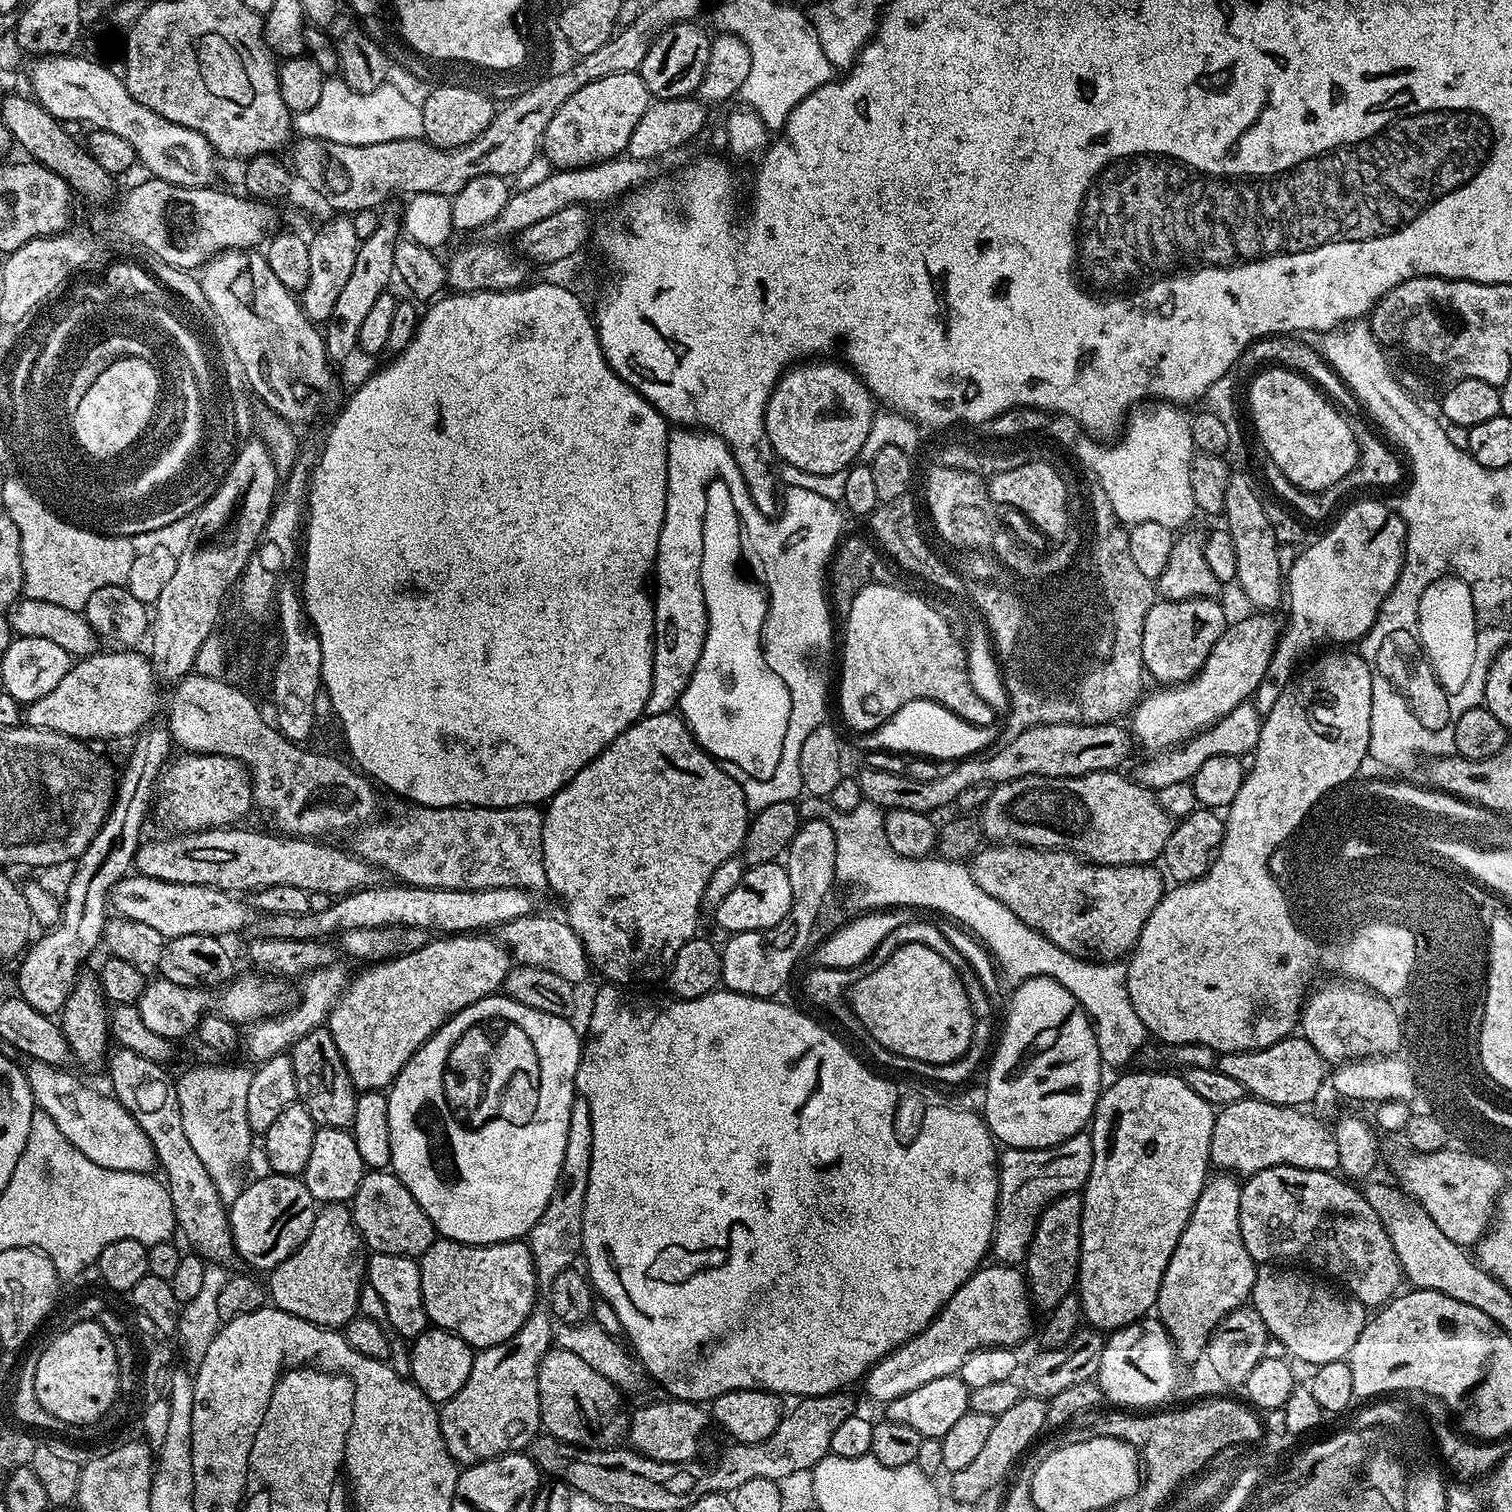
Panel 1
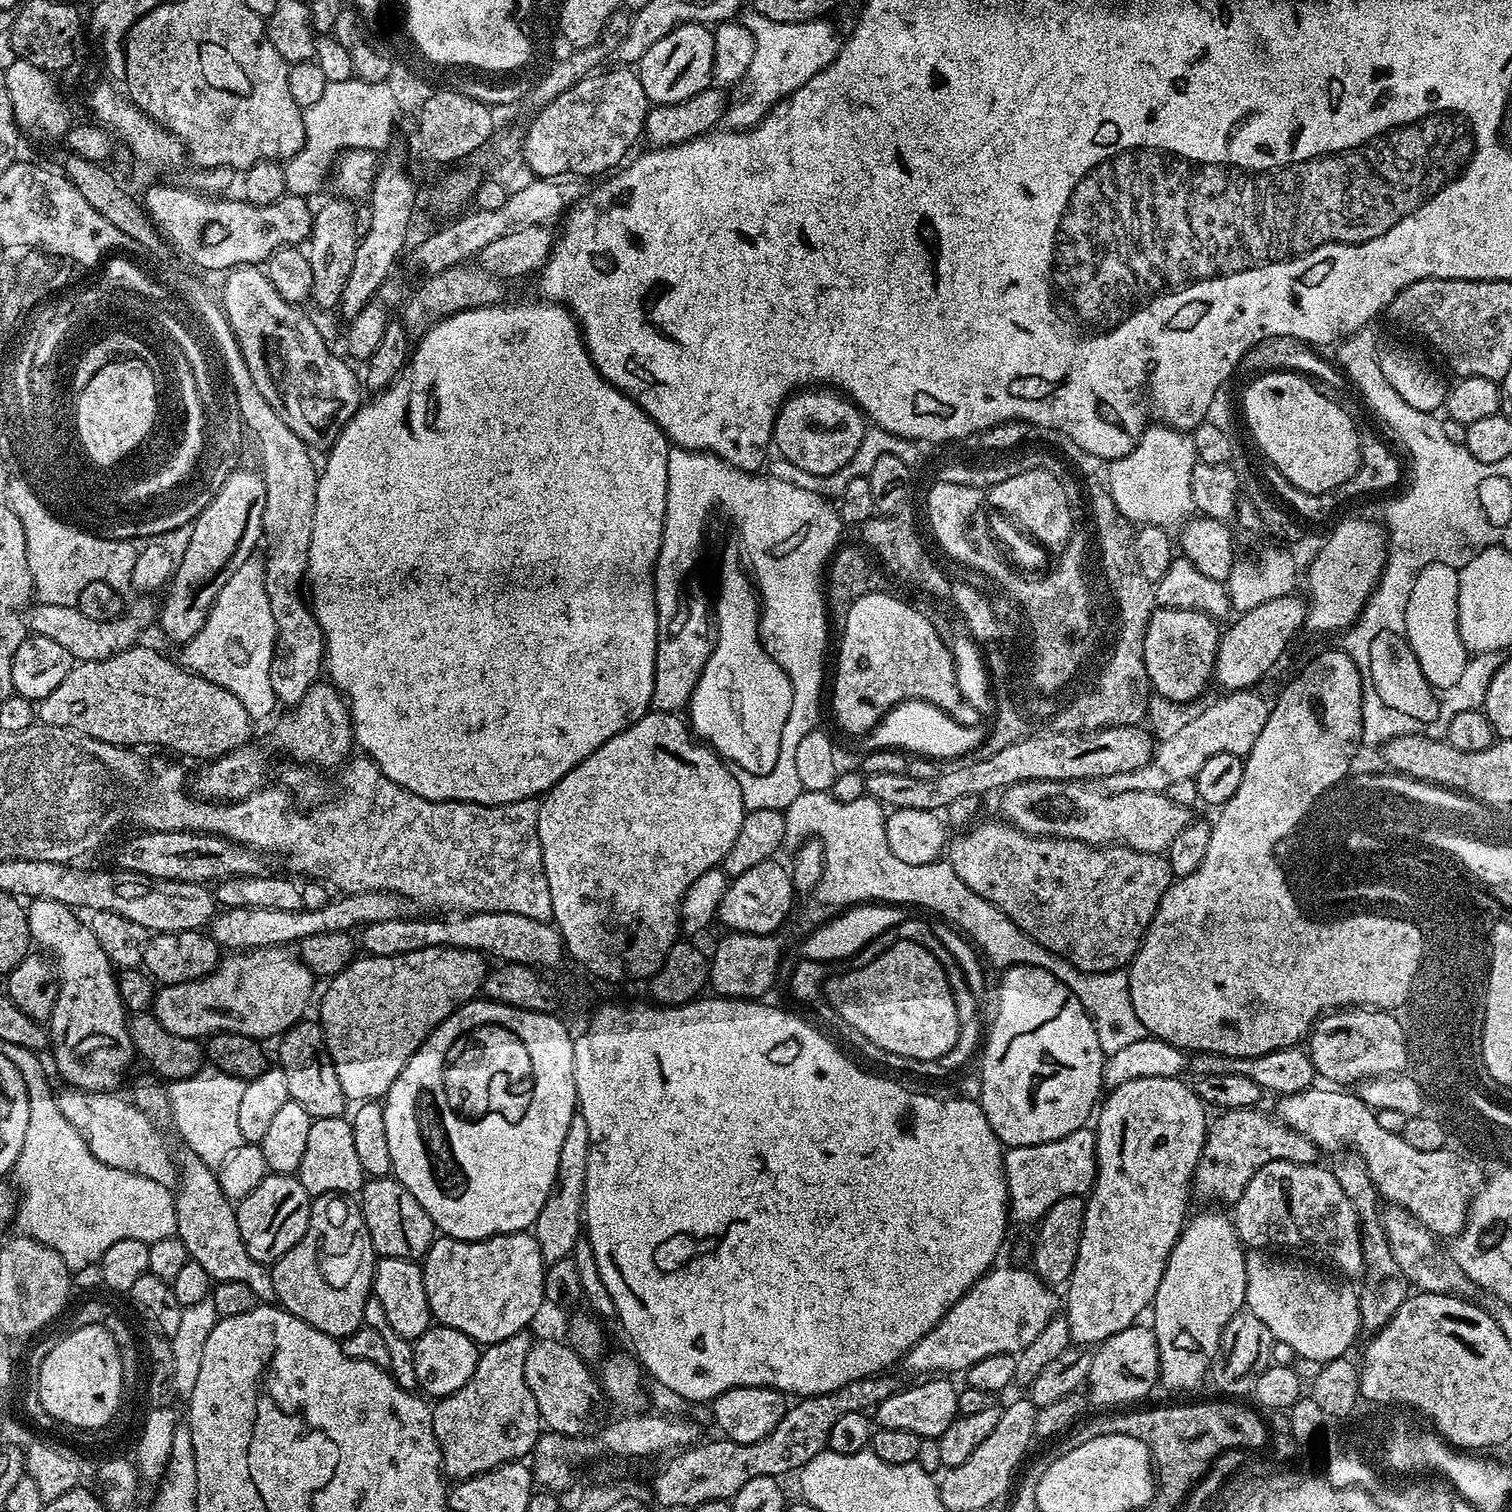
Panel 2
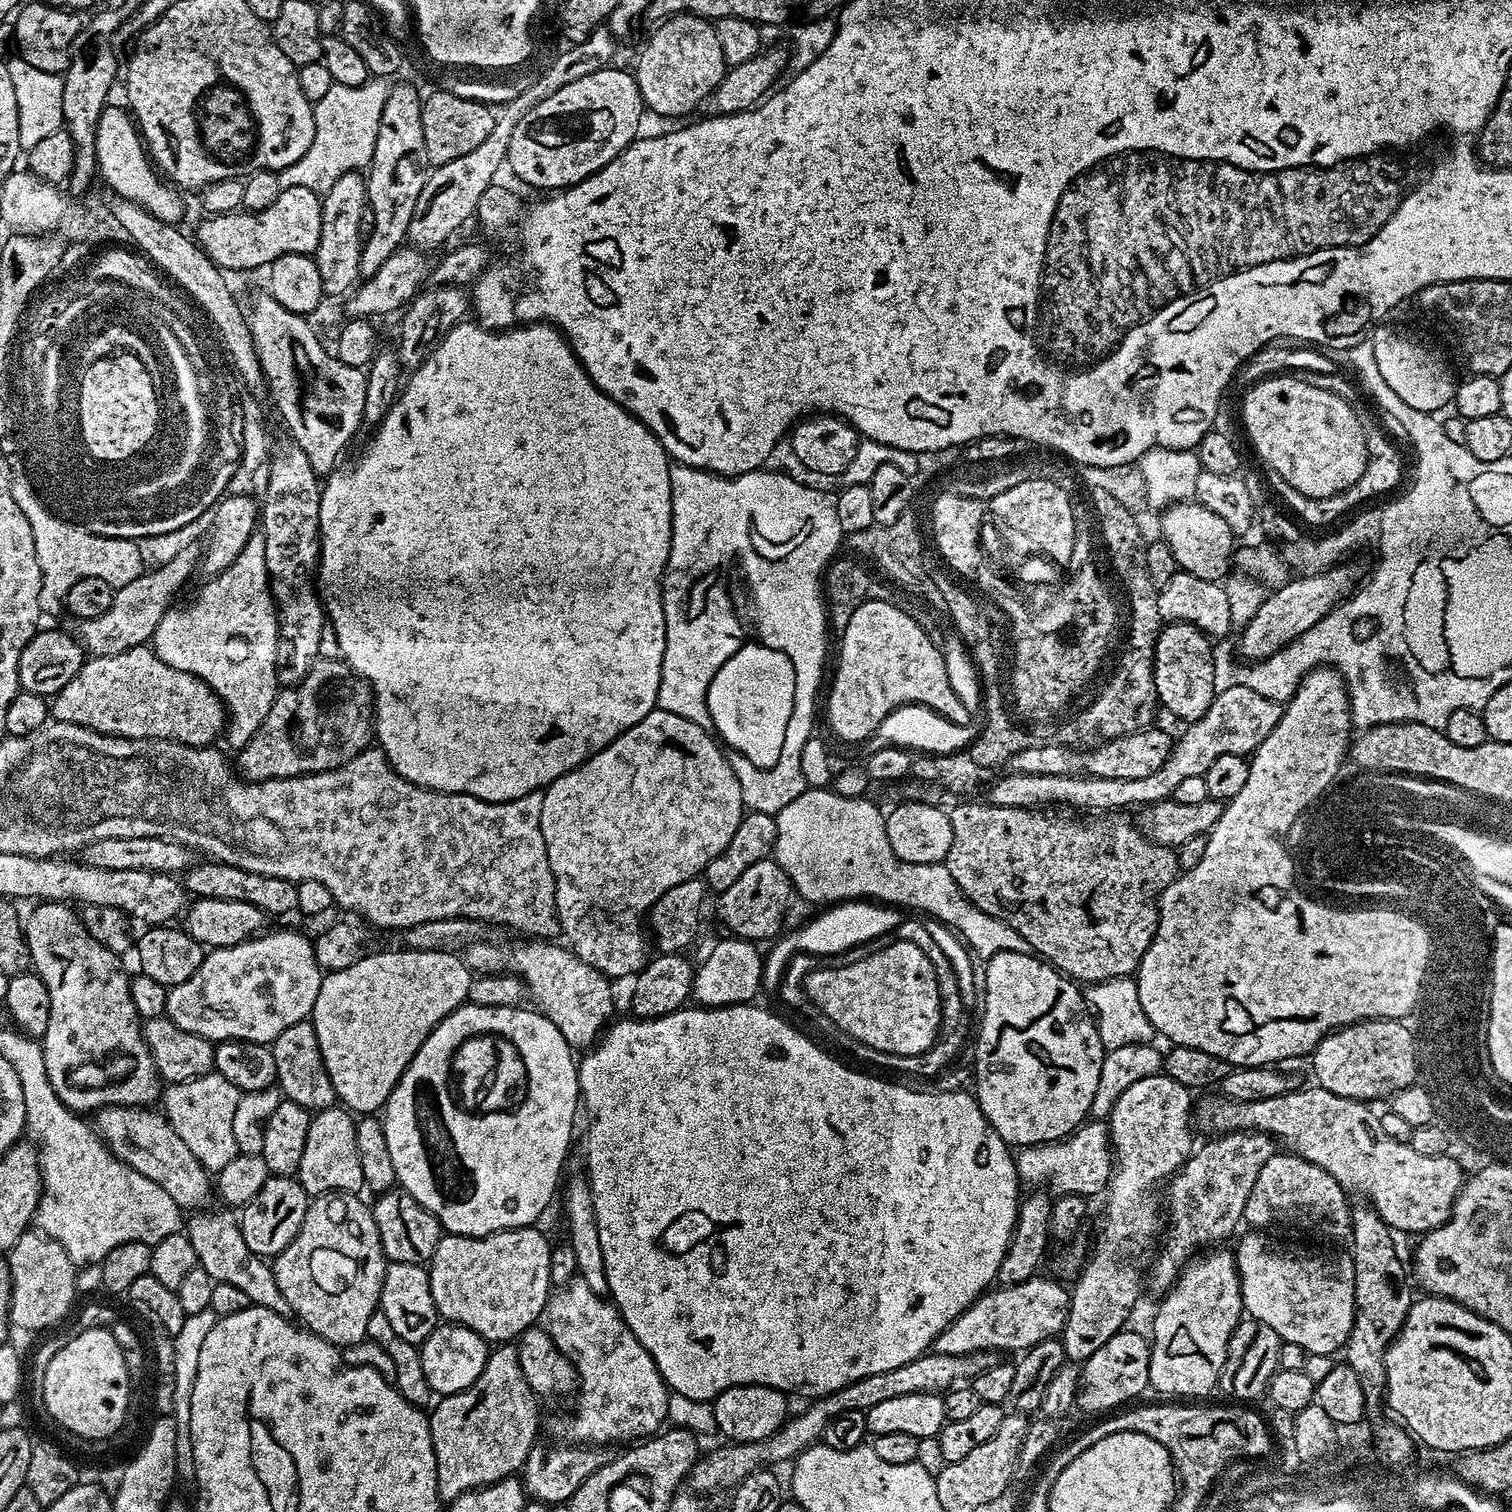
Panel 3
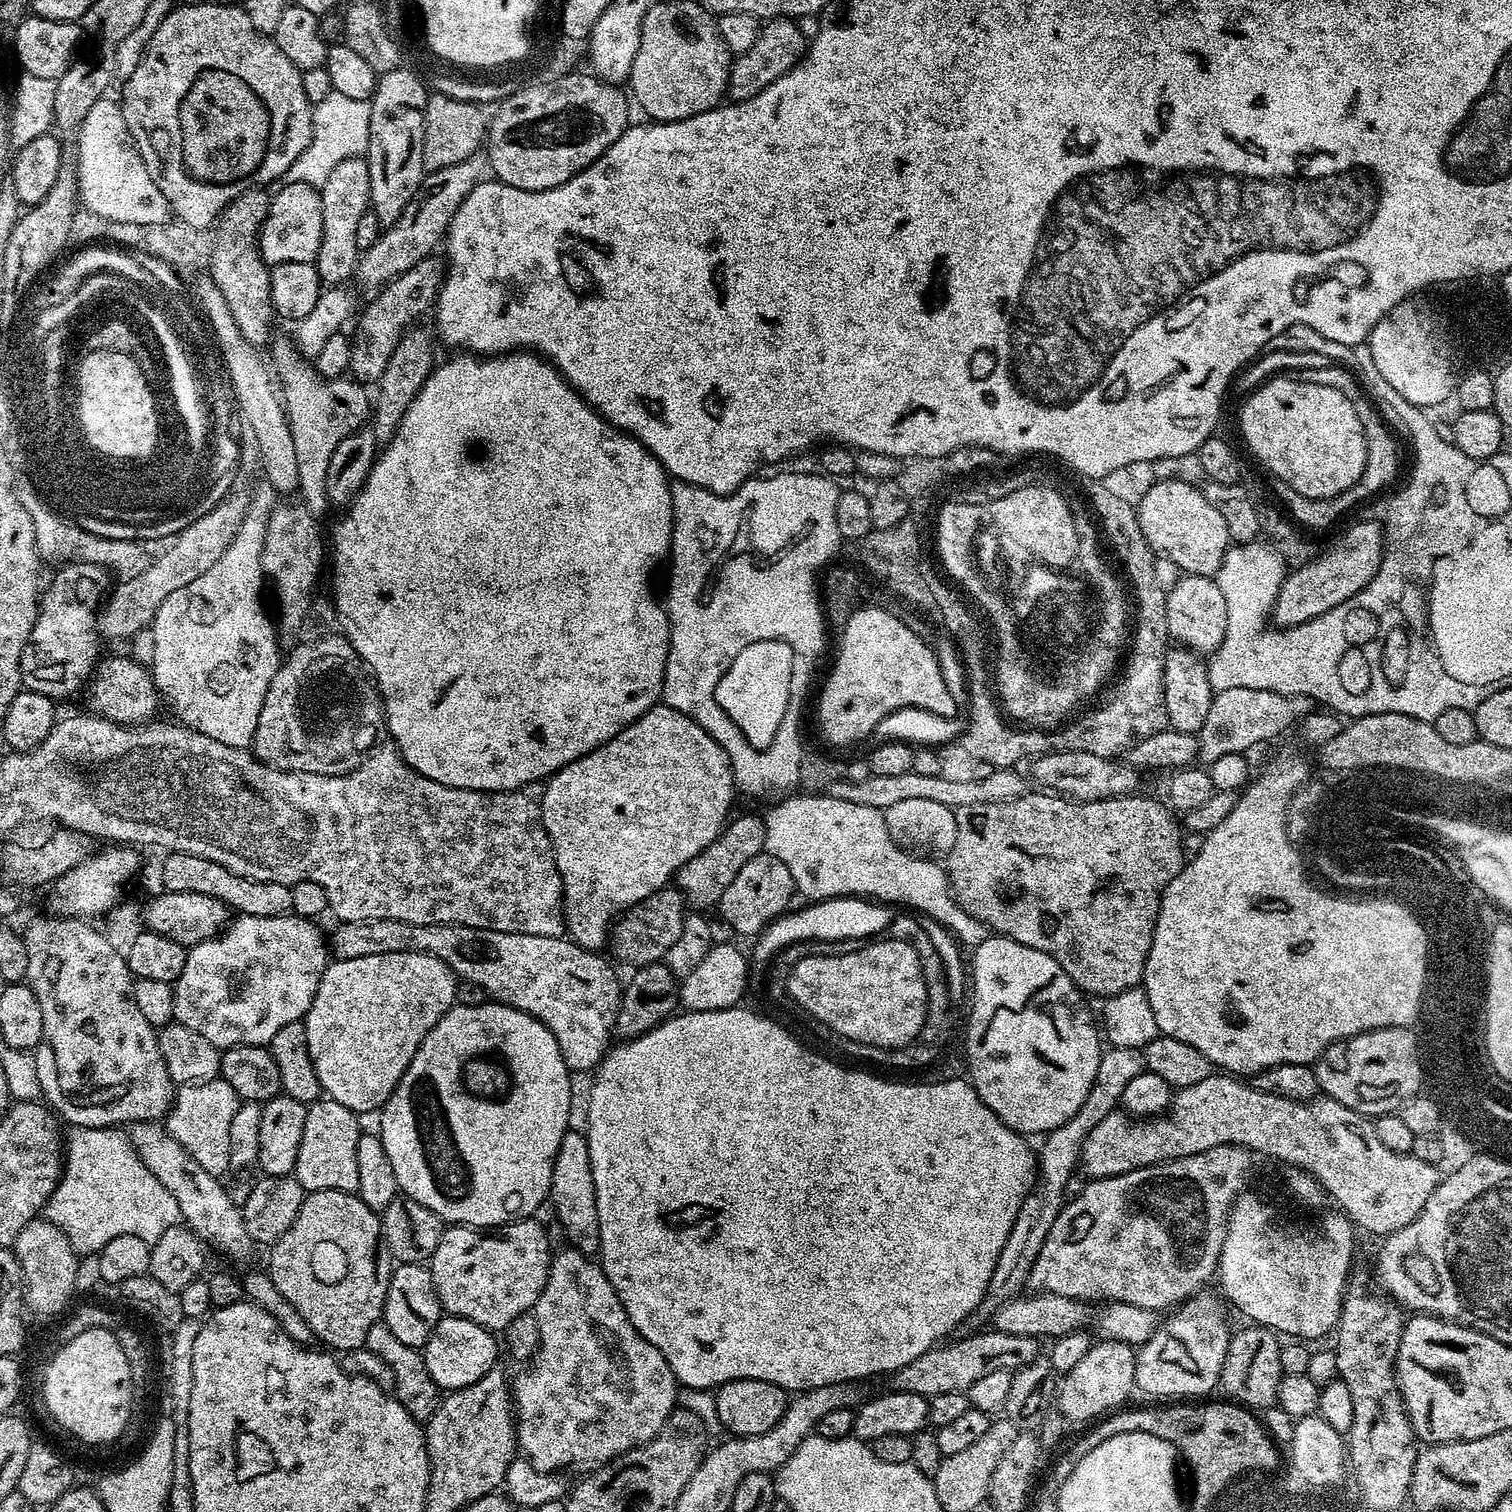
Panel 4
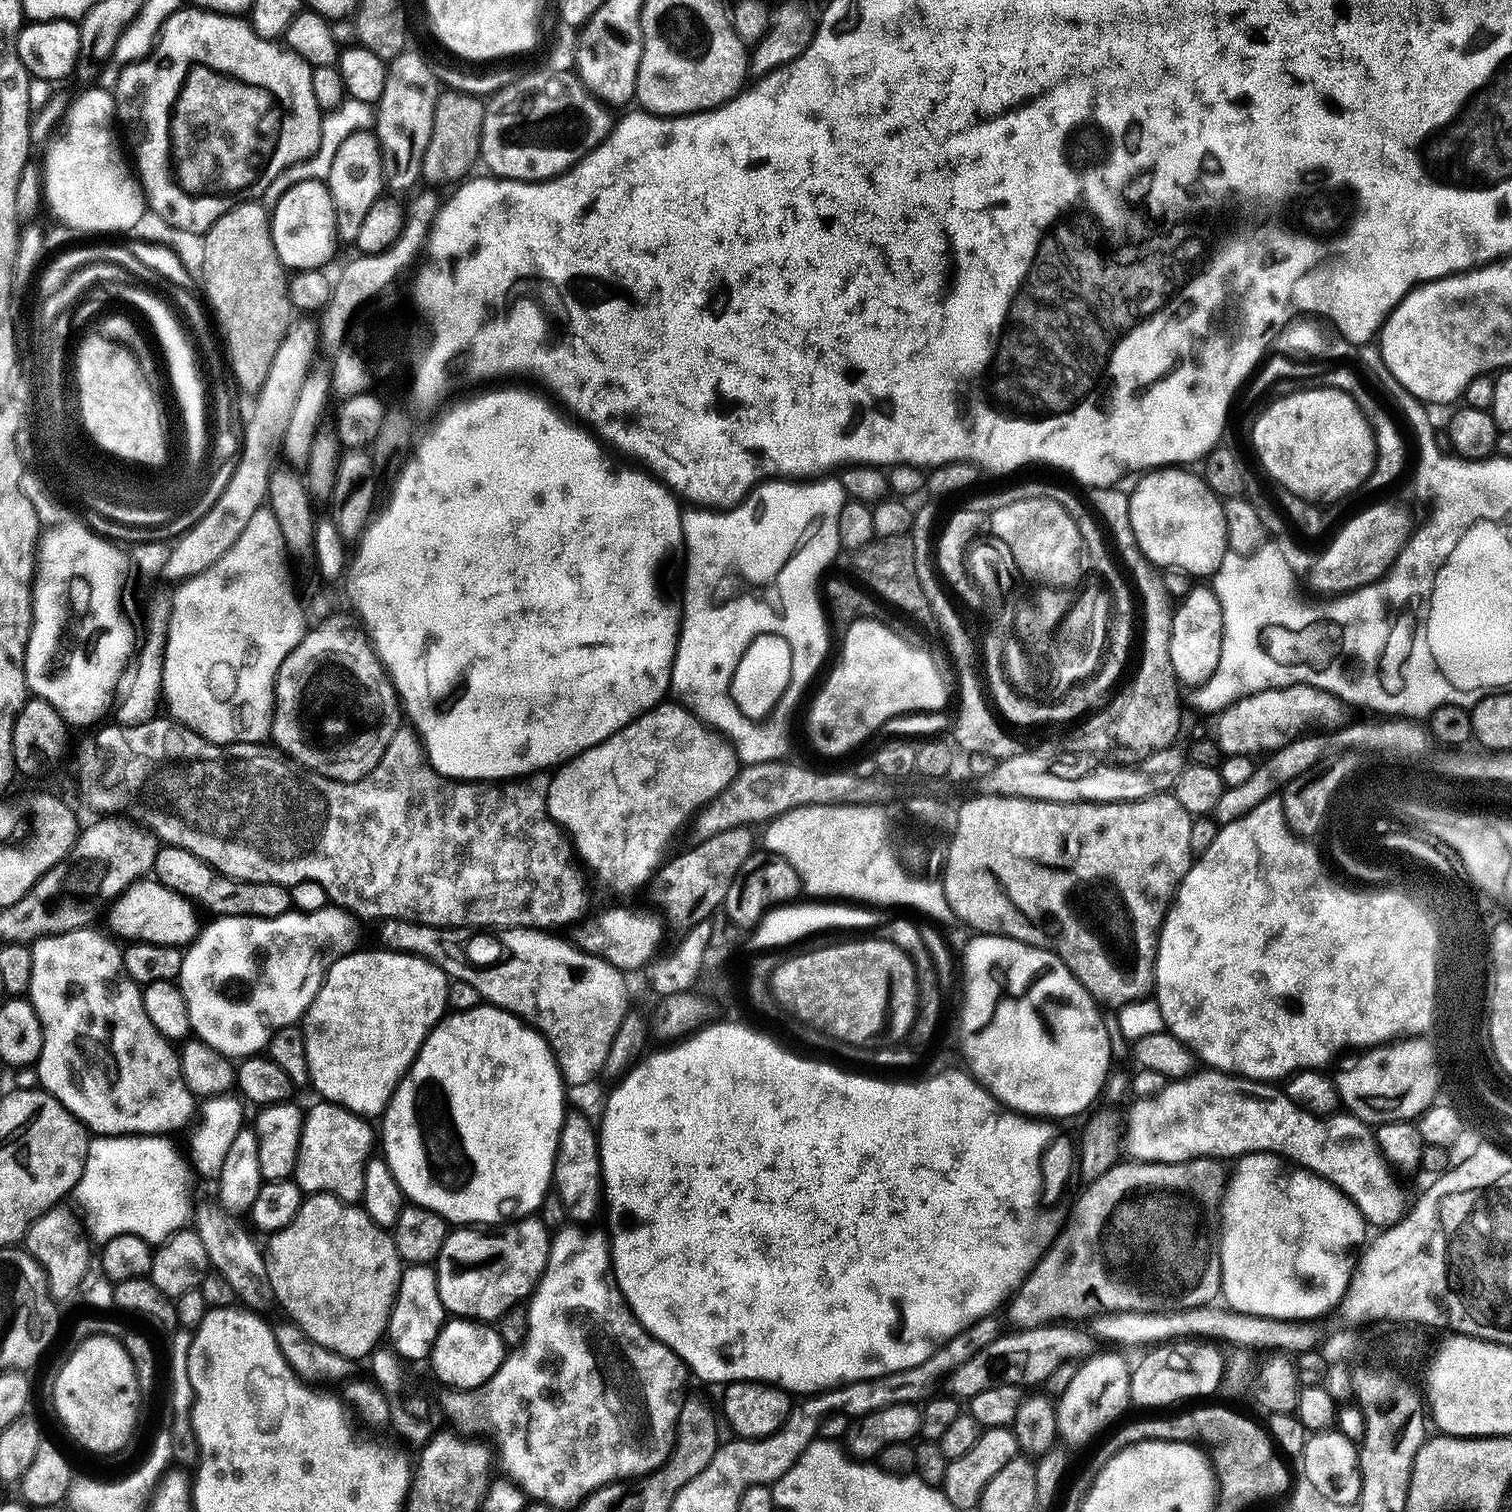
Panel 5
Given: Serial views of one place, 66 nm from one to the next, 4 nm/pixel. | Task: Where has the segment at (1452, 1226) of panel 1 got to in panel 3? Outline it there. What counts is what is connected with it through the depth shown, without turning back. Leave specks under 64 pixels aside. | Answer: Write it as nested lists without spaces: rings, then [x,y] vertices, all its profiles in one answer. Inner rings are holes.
[[[1305,1086],[1299,1092],[1287,1092],[1278,1098],[1262,1098],[1261,1100],[1238,1100],[1224,1094],[1215,1095],[1208,1096],[1201,1104],[1199,1101],[1195,1105],[1194,1124],[1199,1131],[1201,1128],[1202,1131],[1208,1132],[1204,1134],[1245,1130],[1265,1132],[1292,1155],[1306,1158],[1306,1162],[1314,1162],[1314,1166],[1322,1166],[1326,1174],[1330,1174],[1344,1187],[1345,1193],[1357,1192],[1360,1195],[1357,1197],[1371,1204],[1377,1214],[1387,1222],[1389,1228],[1397,1233],[1423,1234],[1442,1226],[1452,1215],[1456,1196],[1464,1187],[1465,1171],[1450,1156],[1418,1154],[1418,1150],[1414,1150],[1411,1143],[1390,1138],[1390,1134],[1382,1130],[1374,1112],[1372,1116],[1371,1110],[1368,1109],[1371,1107],[1365,1101],[1342,1098],[1338,1094],[1330,1094],[1319,1086]]]

